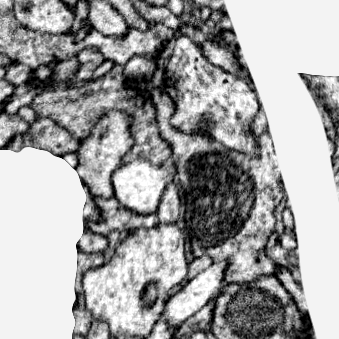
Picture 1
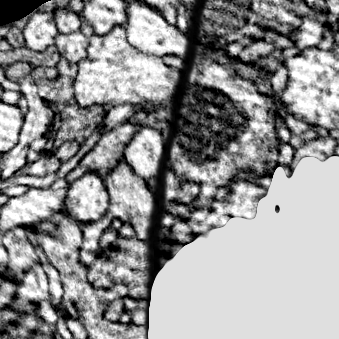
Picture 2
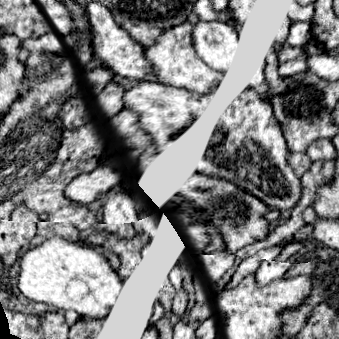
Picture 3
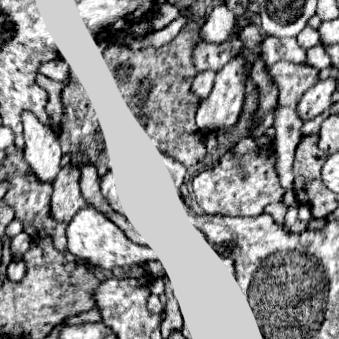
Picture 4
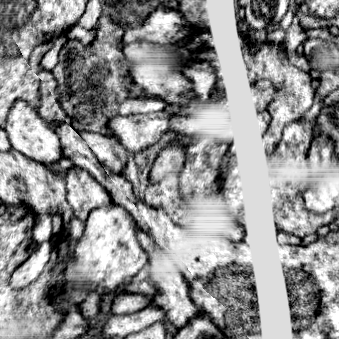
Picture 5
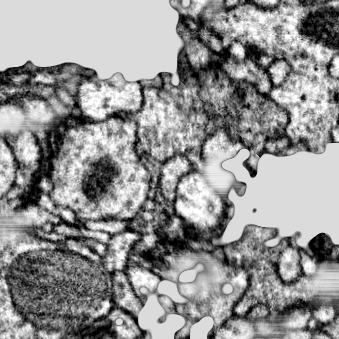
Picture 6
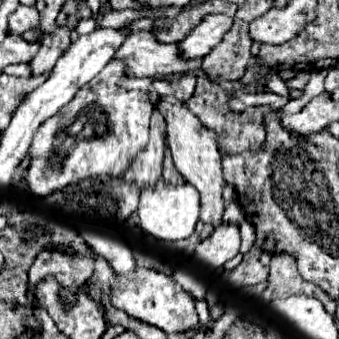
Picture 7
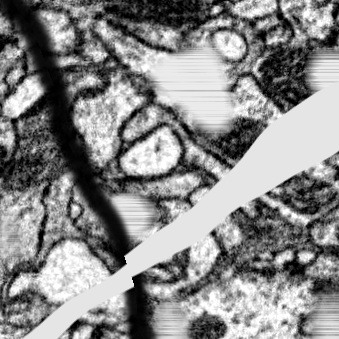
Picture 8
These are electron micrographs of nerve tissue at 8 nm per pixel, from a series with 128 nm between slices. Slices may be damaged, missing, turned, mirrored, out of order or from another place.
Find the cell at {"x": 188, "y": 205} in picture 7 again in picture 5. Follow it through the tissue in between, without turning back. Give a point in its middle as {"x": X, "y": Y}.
{"x": 107, "y": 253}

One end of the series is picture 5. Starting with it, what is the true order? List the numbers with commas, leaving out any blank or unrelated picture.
5, 4, 6, 2, 1, 7, 3, 8

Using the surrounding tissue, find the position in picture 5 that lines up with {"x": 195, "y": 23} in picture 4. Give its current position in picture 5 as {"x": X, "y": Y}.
{"x": 137, "y": 25}

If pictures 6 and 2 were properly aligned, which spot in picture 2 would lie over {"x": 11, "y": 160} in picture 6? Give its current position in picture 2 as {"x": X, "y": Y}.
{"x": 289, "y": 112}

